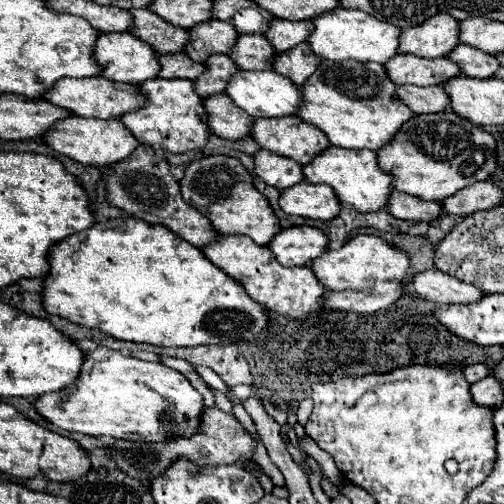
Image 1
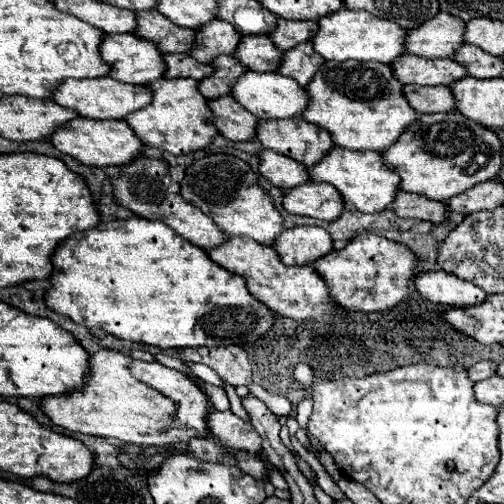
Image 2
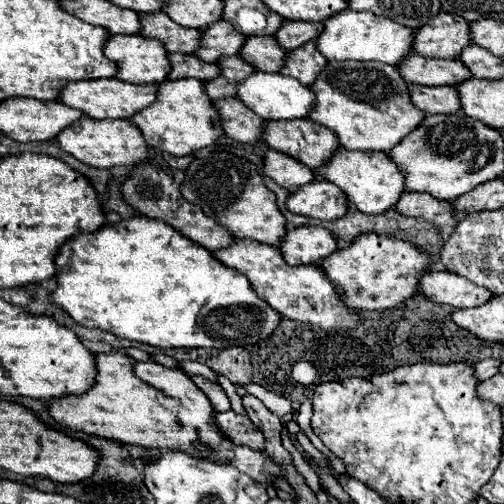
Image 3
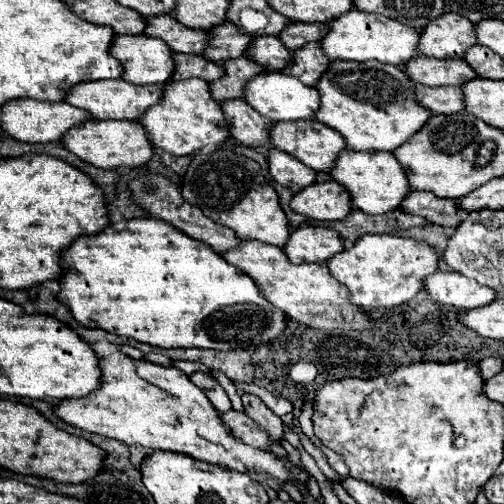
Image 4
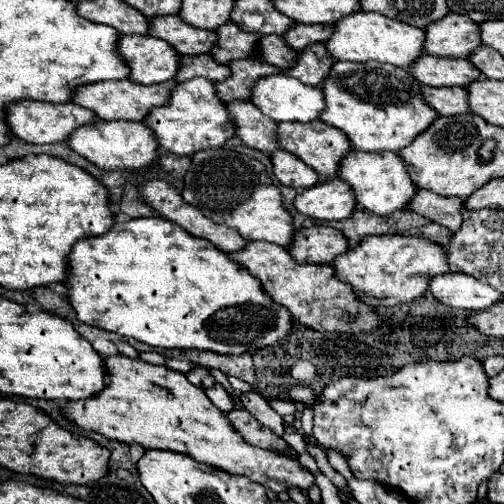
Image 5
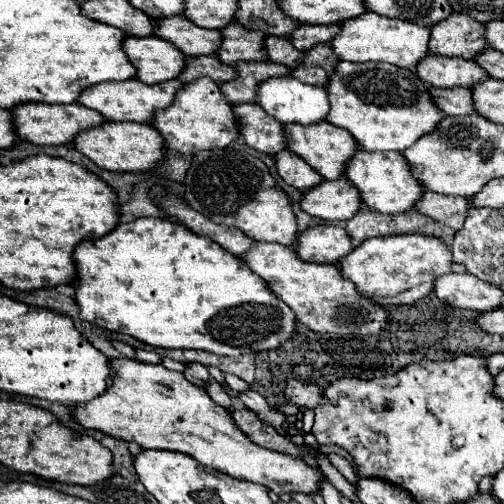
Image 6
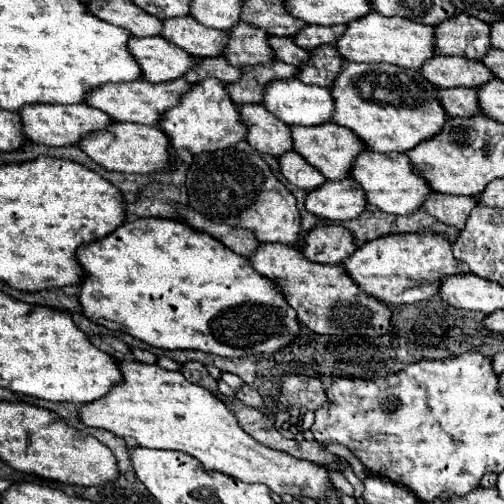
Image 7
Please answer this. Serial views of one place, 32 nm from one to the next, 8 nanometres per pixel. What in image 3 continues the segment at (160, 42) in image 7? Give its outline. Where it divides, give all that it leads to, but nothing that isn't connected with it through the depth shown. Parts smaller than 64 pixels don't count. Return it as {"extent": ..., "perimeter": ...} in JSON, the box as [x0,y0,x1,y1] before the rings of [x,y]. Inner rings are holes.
{"extent":[104,34,172,84],"perimeter":[[[138,34],[110,36],[104,54],[118,64],[120,72],[116,78],[130,84],[160,84],[172,68],[164,46],[158,44],[158,40],[148,40]]]}

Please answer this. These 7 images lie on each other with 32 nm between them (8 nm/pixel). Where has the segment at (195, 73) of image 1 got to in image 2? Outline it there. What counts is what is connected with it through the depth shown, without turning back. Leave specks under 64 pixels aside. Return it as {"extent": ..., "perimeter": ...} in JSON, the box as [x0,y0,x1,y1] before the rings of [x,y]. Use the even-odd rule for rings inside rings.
{"extent":[164,54,214,80],"perimeter":[[[188,54],[164,56],[164,60],[168,64],[164,78],[196,78],[196,80],[202,80],[206,76],[212,76],[212,72],[214,72],[212,64],[200,64],[198,60],[194,60]]]}

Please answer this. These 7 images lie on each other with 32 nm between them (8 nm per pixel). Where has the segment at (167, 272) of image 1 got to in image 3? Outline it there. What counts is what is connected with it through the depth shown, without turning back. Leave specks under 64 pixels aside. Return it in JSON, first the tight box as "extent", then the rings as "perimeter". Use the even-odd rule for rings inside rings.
{"extent":[50,216,282,348],"perimeter":[[[140,216],[140,218],[120,220],[114,224],[104,224],[98,232],[92,232],[92,234],[80,232],[60,248],[56,256],[56,266],[58,266],[58,272],[56,272],[58,290],[50,296],[52,302],[64,308],[78,324],[86,328],[100,328],[100,330],[112,332],[118,338],[128,338],[128,340],[144,342],[150,346],[158,346],[158,348],[234,348],[234,346],[252,348],[258,342],[270,338],[280,328],[280,320],[282,320],[280,312],[276,312],[270,304],[264,304],[264,300],[260,300],[256,292],[252,292],[252,286],[248,284],[246,276],[240,276],[240,272],[236,272],[234,268],[224,268],[224,264],[220,264],[220,260],[216,260],[208,248],[188,240],[186,236],[180,236],[172,226],[164,224],[162,220]]]}

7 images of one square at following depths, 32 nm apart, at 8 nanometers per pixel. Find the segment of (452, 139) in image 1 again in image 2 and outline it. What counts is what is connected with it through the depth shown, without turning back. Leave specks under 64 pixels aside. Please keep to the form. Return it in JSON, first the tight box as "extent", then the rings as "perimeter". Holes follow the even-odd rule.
{"extent":[384,110,502,202],"perimeter":[[[458,110],[448,112],[448,114],[442,114],[442,112],[424,114],[424,116],[420,116],[420,120],[416,124],[408,126],[408,130],[398,138],[398,142],[394,146],[384,150],[384,162],[400,174],[400,178],[402,178],[400,188],[404,192],[424,194],[432,200],[448,202],[452,196],[458,196],[460,192],[466,192],[468,188],[498,176],[498,172],[502,168],[502,142],[492,130],[484,128],[482,124],[478,124],[474,120],[468,120]]]}

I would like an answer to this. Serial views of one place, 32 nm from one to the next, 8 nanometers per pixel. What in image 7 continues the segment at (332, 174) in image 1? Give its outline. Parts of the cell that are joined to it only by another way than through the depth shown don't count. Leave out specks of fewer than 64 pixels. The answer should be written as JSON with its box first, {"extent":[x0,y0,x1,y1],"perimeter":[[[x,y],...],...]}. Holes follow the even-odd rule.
{"extent":[352,152,432,216],"perimeter":[[[364,152],[356,158],[354,168],[352,168],[352,178],[366,190],[368,204],[388,212],[388,214],[398,214],[398,216],[408,216],[416,210],[422,208],[424,200],[432,192],[428,188],[428,180],[422,180],[422,176],[416,176],[412,168],[412,160],[408,160],[406,154],[400,152]]]}

